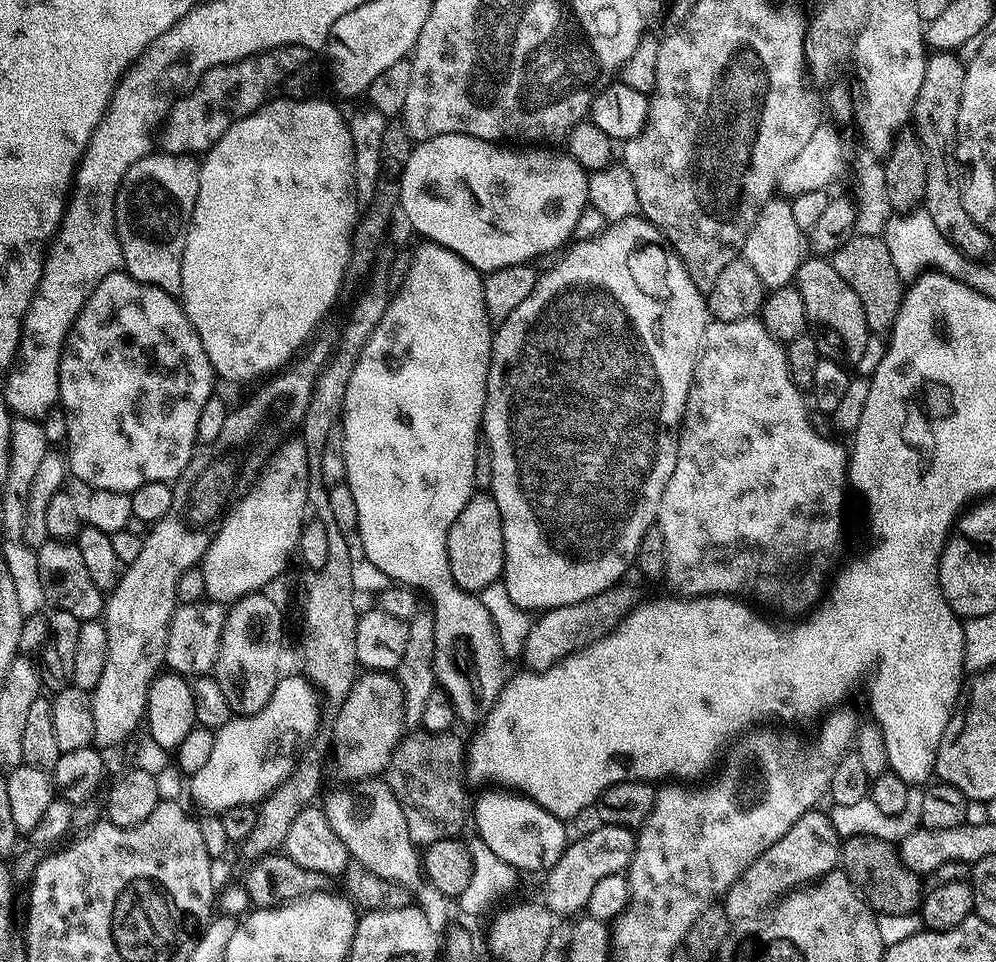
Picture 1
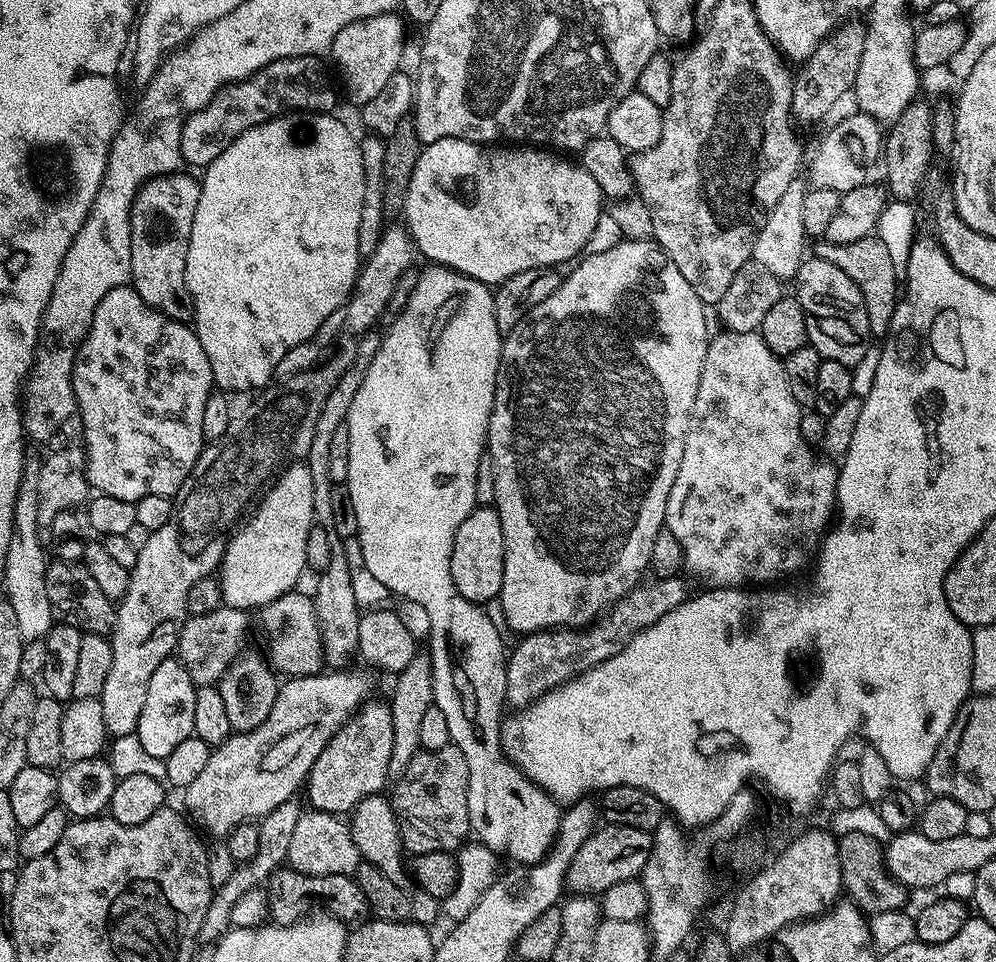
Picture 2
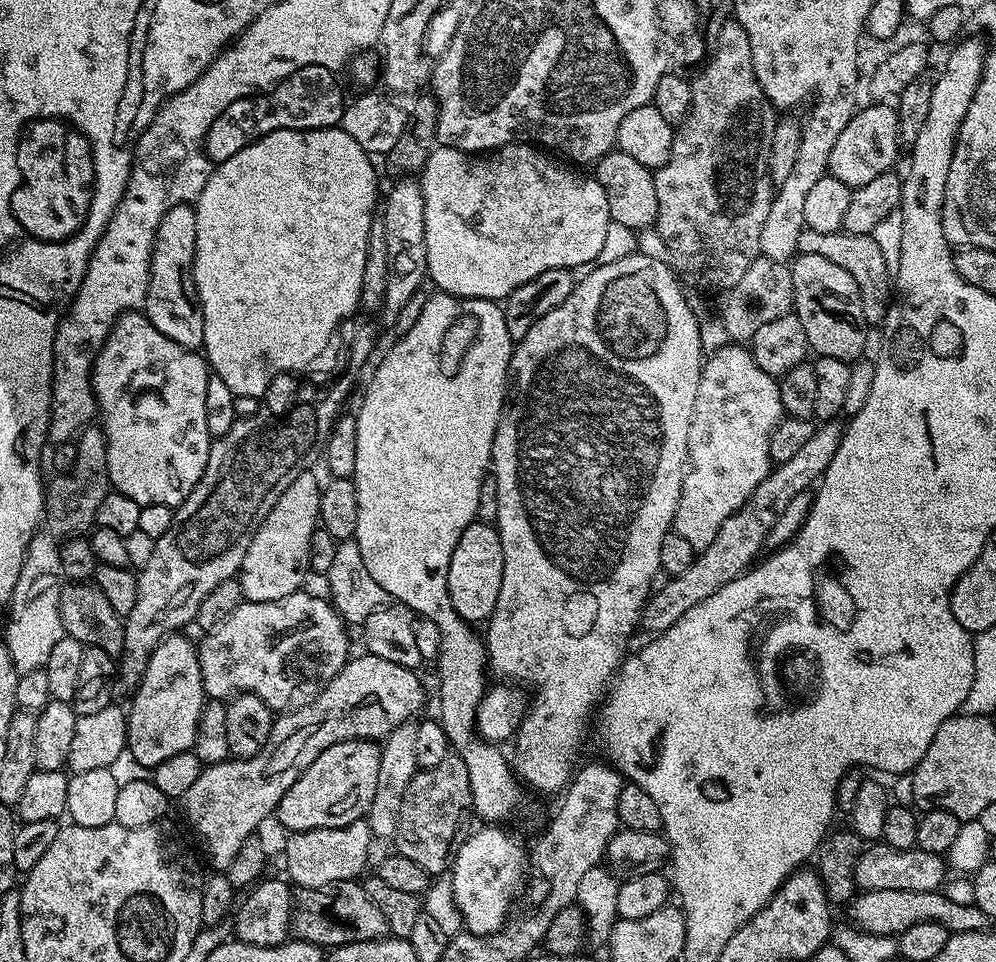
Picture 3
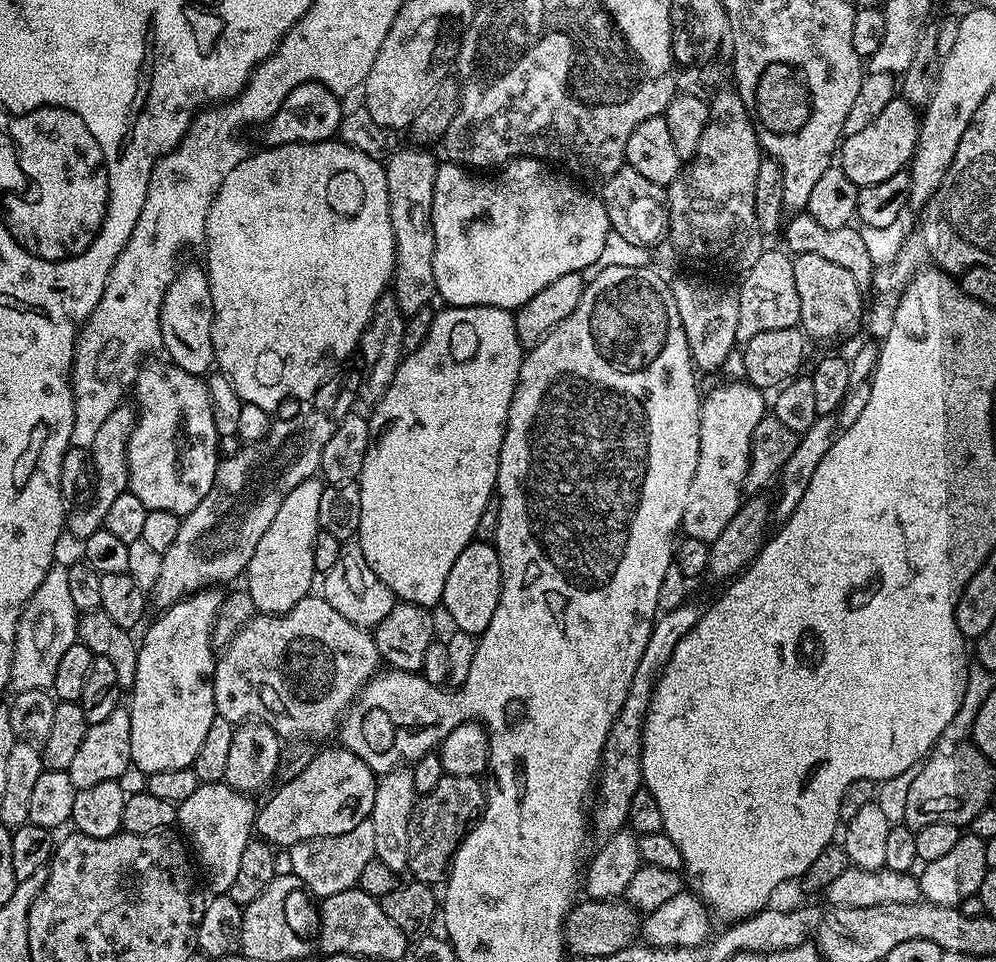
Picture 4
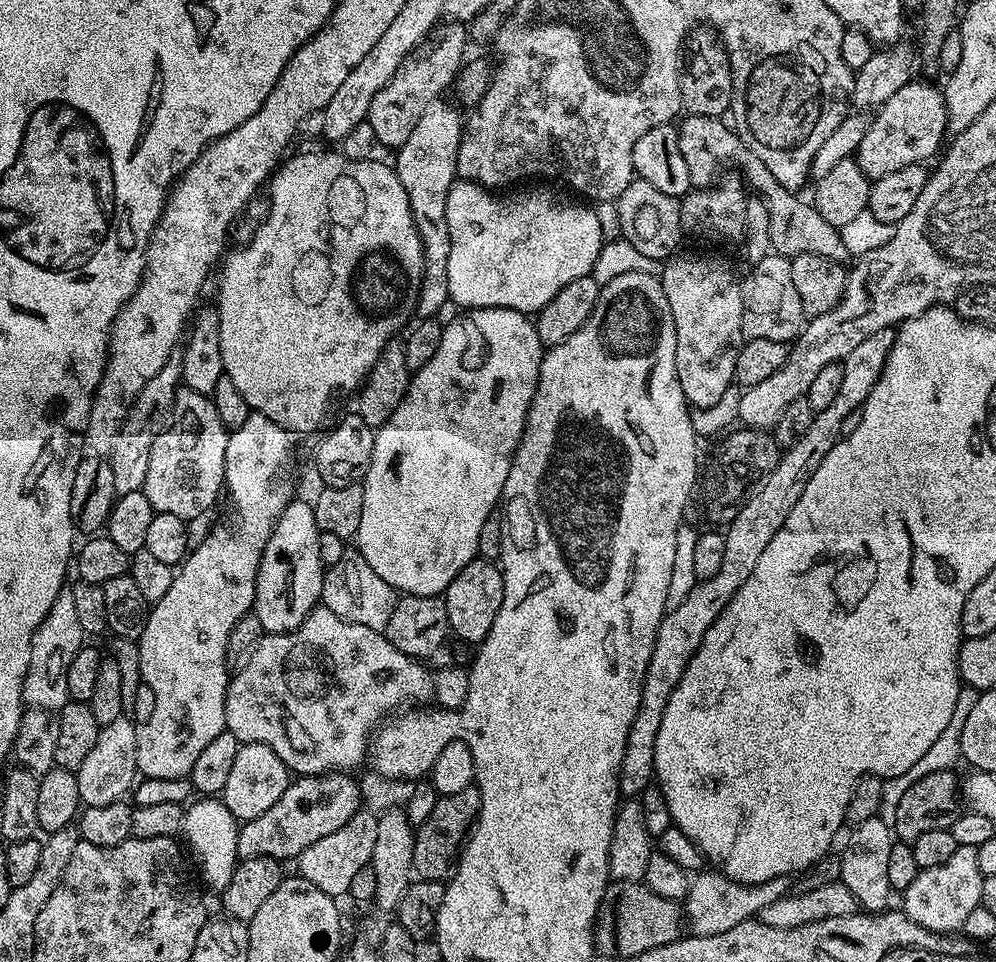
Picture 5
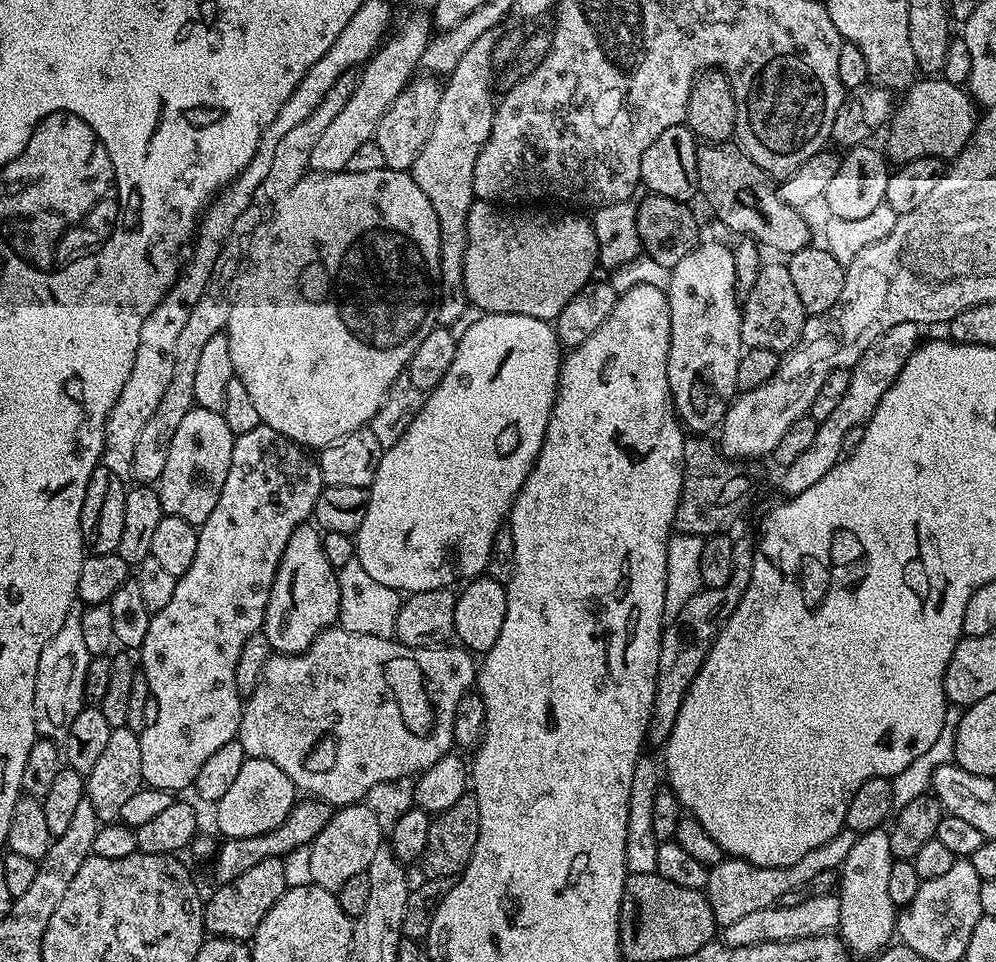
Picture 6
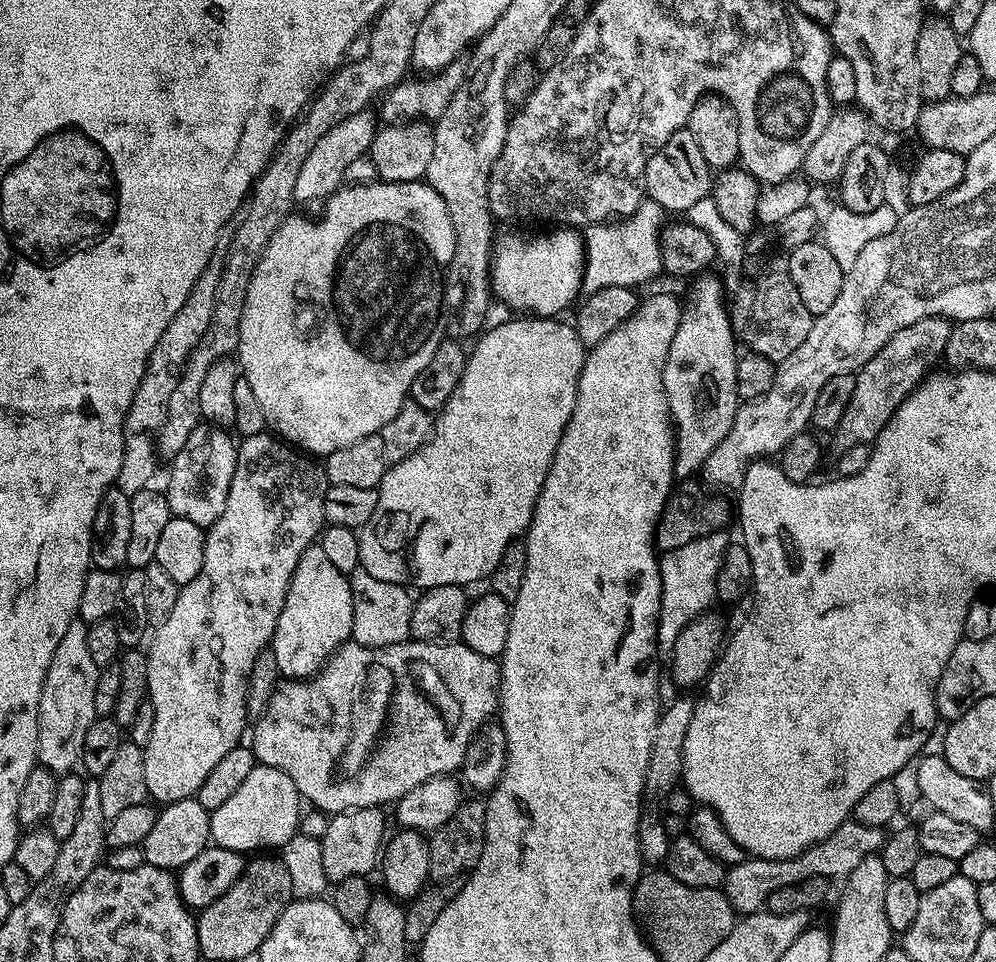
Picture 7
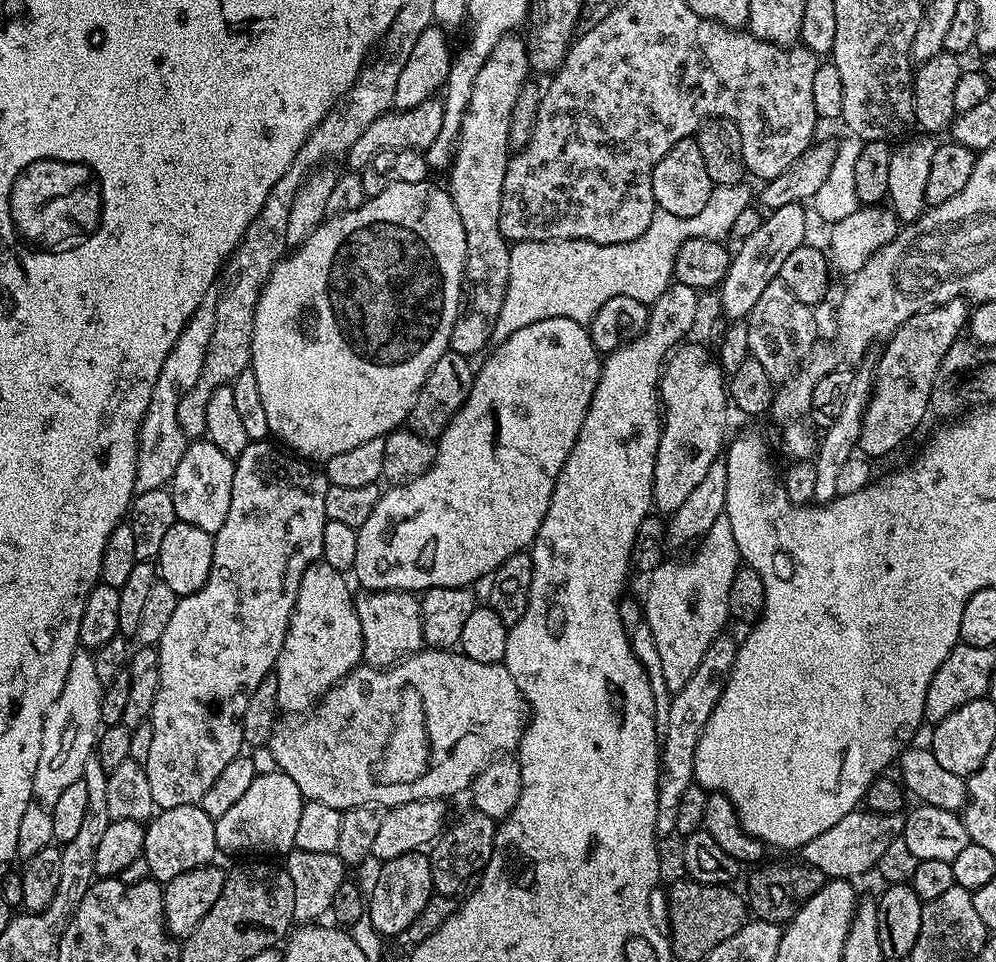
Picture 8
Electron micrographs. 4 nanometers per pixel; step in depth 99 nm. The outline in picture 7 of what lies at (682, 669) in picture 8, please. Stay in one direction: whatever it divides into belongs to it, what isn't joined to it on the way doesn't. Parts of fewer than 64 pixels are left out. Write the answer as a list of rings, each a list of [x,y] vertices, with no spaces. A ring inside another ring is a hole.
[[[727,531],[711,532],[678,550],[670,550],[659,557],[660,562],[660,613],[656,616],[656,647],[664,654],[671,653],[674,638],[684,627],[699,616],[705,615],[716,600],[718,566],[730,543]]]

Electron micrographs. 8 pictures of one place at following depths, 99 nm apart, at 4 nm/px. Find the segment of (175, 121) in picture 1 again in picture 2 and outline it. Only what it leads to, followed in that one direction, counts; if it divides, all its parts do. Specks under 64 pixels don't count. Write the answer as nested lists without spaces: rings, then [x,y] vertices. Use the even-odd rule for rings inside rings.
[[[287,56],[262,66],[246,80],[235,80],[232,84],[219,88],[205,108],[199,112],[191,112],[184,120],[180,135],[181,161],[185,165],[193,164],[197,170],[203,170],[210,162],[214,162],[214,158],[218,158],[218,154],[222,154],[226,146],[230,146],[230,142],[234,142],[234,138],[238,138],[247,128],[252,128],[255,124],[273,120],[275,116],[289,112],[331,113],[335,109],[332,107],[336,104],[336,92],[332,89],[332,84],[328,81],[320,62],[315,56]]]

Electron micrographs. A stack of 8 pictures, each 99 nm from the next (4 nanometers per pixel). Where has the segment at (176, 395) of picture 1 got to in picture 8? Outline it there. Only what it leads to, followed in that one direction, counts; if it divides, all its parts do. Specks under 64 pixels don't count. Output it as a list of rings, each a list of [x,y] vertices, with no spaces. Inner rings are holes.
[[[206,438],[193,439],[182,454],[182,462],[178,462],[178,470],[174,470],[170,481],[177,521],[213,534],[222,530],[222,522],[226,522],[226,514],[230,514],[235,469],[233,457],[222,454],[218,446]]]

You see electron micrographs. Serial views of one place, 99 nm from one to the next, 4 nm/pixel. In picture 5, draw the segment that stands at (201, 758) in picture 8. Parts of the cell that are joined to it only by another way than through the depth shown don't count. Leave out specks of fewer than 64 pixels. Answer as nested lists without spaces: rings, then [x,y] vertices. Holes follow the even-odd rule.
[[[249,411],[246,423],[228,433],[224,459],[224,488],[232,499],[232,513],[225,524],[220,524],[200,545],[193,547],[175,569],[170,590],[156,604],[151,605],[148,621],[138,641],[141,656],[141,678],[152,691],[152,713],[148,721],[136,729],[138,758],[136,771],[141,777],[178,778],[191,773],[194,761],[203,748],[226,731],[226,690],[230,669],[226,650],[230,630],[250,611],[256,602],[256,579],[262,552],[272,536],[276,520],[297,495],[292,484],[280,484],[292,468],[293,437],[282,426],[270,422],[260,412]]]

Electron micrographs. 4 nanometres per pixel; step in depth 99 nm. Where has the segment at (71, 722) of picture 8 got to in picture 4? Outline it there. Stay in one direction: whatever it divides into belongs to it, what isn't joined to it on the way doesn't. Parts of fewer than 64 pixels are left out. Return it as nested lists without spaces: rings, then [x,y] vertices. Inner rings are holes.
[[[53,563],[46,578],[42,578],[42,586],[34,590],[30,602],[20,615],[10,672],[10,688],[13,693],[51,689],[62,654],[66,654],[66,650],[77,643],[78,611],[70,598],[67,572],[64,564]]]

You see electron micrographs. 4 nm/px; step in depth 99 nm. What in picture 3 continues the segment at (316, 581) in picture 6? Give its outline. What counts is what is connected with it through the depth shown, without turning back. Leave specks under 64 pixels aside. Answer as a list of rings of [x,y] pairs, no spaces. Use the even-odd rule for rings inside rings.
[[[309,470],[298,474],[286,494],[274,502],[270,514],[258,526],[253,534],[246,556],[238,573],[240,588],[244,591],[245,601],[279,602],[290,594],[305,587],[304,575],[309,575],[308,559],[310,558],[310,538],[318,527],[320,519],[321,481],[316,481],[315,471]]]

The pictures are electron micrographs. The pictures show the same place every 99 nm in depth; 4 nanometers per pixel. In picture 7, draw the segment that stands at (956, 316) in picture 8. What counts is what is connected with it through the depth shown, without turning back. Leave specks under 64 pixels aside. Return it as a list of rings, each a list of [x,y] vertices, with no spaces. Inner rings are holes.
[[[942,316],[922,318],[912,325],[898,330],[855,373],[854,395],[834,430],[837,449],[843,450],[859,444],[871,445],[878,438],[878,434],[890,422],[890,418],[898,410],[898,406],[924,381],[924,377],[933,371],[935,360],[939,361],[944,354],[944,347],[950,338],[952,324]]]

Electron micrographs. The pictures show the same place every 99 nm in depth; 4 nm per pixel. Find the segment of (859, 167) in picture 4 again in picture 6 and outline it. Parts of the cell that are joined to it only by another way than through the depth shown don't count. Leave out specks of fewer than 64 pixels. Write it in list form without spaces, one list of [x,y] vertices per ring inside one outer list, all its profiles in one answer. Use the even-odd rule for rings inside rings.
[[[920,78],[903,96],[904,101],[895,105],[886,125],[889,161],[902,165],[927,156],[954,158],[967,146],[978,123],[978,108],[961,85],[951,84],[943,78]]]

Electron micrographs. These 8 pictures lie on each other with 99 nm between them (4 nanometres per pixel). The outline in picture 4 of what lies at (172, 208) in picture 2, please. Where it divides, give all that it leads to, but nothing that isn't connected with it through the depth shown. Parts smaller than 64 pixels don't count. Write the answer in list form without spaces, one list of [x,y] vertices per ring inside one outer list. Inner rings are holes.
[[[188,264],[185,268],[183,265],[177,271],[176,276],[166,290],[166,298],[162,298],[160,329],[162,330],[162,348],[163,351],[168,351],[167,359],[171,363],[198,377],[203,377],[213,371],[216,364],[216,351],[212,341],[212,299],[210,298],[208,273],[201,265],[200,268],[196,264]]]

